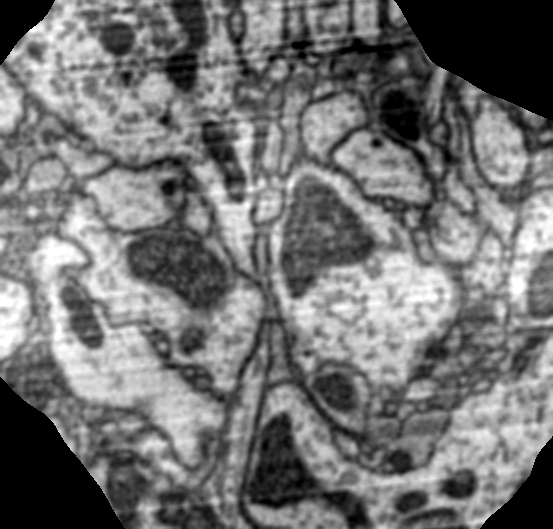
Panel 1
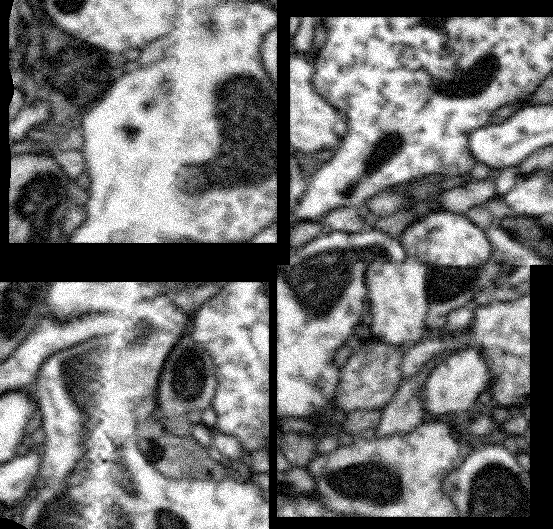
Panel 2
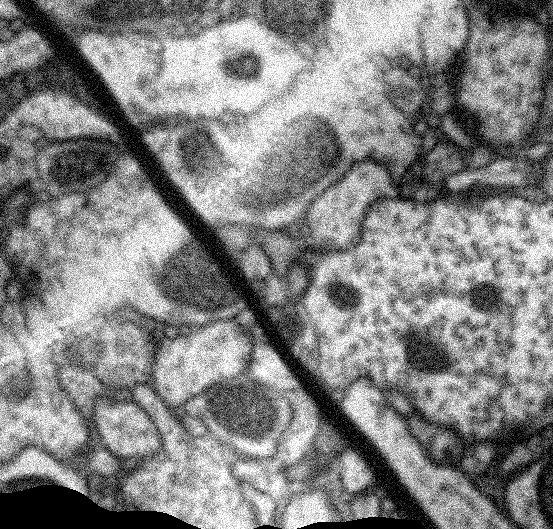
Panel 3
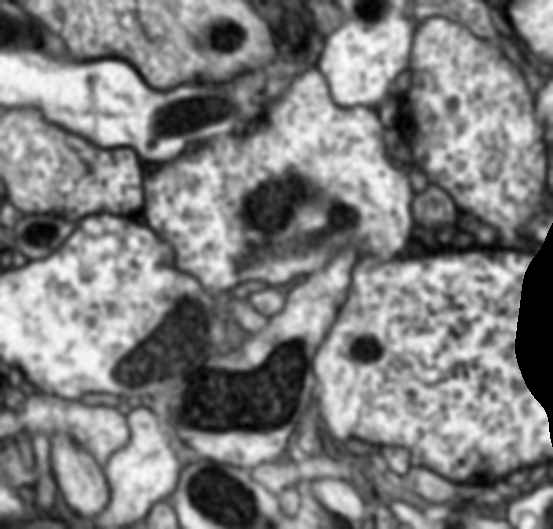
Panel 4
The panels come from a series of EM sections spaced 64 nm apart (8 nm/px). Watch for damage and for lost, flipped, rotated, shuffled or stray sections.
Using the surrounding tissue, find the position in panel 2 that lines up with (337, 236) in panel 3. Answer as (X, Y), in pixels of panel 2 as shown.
(334, 132)

